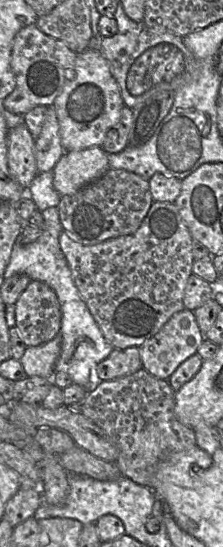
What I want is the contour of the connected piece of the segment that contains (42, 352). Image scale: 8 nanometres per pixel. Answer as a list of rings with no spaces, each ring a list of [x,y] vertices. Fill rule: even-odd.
[[[58,334],[44,344],[27,347],[20,359],[26,375],[52,378],[61,353],[61,345],[62,339]]]

